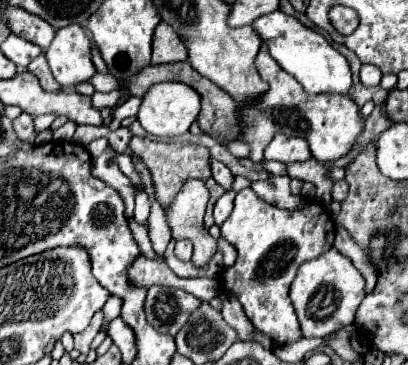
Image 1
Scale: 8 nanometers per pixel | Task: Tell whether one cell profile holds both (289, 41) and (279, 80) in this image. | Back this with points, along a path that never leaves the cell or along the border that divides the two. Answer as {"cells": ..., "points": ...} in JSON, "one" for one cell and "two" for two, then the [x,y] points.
{"cells":"two","points":[[263,43],[266,43],[270,56],[289,75],[296,78],[306,92],[313,95],[321,93],[348,93]]}

